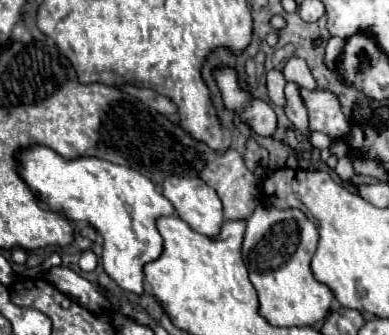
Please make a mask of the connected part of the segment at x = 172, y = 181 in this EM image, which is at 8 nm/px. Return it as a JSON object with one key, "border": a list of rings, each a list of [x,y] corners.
{"border":[[[170,174],[162,182],[162,194],[172,202],[176,214],[196,232],[216,236],[224,222],[216,192],[200,178]]]}

